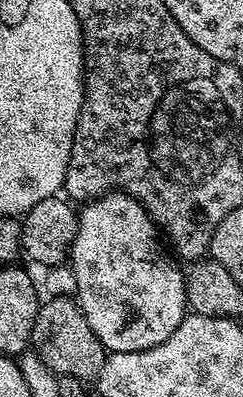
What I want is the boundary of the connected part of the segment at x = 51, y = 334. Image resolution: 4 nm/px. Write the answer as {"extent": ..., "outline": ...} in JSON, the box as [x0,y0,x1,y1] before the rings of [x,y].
{"extent":[31,297,106,380],"outline":[[[52,297],[41,301],[32,329],[31,349],[57,376],[65,374],[81,380],[99,379],[106,357],[104,345],[94,336],[94,328],[80,311],[79,302],[71,297]]]}

